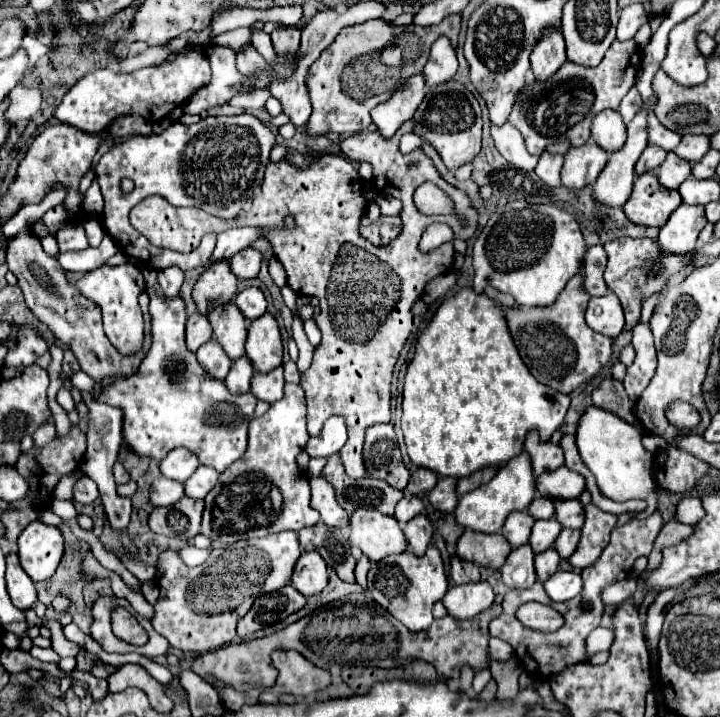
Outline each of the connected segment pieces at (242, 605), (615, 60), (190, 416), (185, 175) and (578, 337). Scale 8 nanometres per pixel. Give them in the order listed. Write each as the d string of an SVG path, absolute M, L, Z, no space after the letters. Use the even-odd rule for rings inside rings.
M283 531L279 535L269 535L267 539L245 539L229 545L229 549L211 551L211 555L205 559L203 565L187 567L177 551L163 551L157 561L157 587L159 587L159 601L155 605L155 617L153 627L157 633L169 639L173 649L179 649L183 653L207 653L211 649L219 649L233 641L237 637L235 627L241 617L247 615L253 601L263 595L277 591L285 587L291 581L293 567L297 559L301 557L301 547L297 541L297 533Z
M633 39L623 43L613 41L597 67L565 63L549 81L545 81L545 85L525 85L513 105L509 123L521 131L527 151L531 155L541 155L547 145L561 141L569 141L571 147L579 147L589 141L589 127L595 115L603 109L619 107L625 93L635 85L639 65L641 51Z
M147 287L147 293L151 297L149 311L153 317L151 351L133 377L117 379L93 397L125 409L123 439L137 455L163 459L175 447L187 447L199 457L201 465L223 473L247 449L247 425L253 417L257 399L251 393L231 395L223 381L213 381L201 373L195 353L189 353L185 345L187 313L181 297L167 299L157 295L155 287ZM215 411L217 421L209 421Z
M249 113L235 117L207 117L195 125L173 123L161 135L135 135L125 143L115 145L95 165L97 183L105 197L105 209L101 215L103 225L117 241L119 251L127 253L127 257L139 261L145 267L159 271L169 265L177 265L183 271L189 271L199 265L207 265L217 234L205 235L197 251L191 251L189 255L171 249L157 249L129 223L129 211L145 197L161 195L171 205L203 207L217 217L233 219L241 213L245 201L253 195L253 185L261 183L273 147L273 131ZM123 177L129 177L135 183L135 189L129 195L119 191L119 181Z
M583 267L571 277L563 293L553 305L529 307L529 309L505 309L505 321L515 347L529 367L531 375L561 393L571 393L581 383L591 379L611 359L611 339L595 333L585 323L585 309L591 295L583 287Z

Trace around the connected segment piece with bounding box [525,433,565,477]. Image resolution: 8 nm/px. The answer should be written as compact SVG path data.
M529 433L525 441L525 451L531 457L535 477L539 477L545 471L555 471L557 467L563 465L563 459L565 459L561 457L561 447L551 443L541 443L539 433Z

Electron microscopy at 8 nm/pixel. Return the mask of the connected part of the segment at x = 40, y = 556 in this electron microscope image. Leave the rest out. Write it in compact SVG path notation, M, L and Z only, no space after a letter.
M29 523L19 535L19 559L25 573L37 583L49 579L61 557L65 541L57 527L45 523Z

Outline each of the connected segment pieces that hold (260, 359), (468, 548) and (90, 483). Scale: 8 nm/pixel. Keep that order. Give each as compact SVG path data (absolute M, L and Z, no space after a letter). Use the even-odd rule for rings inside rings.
M265 313L265 317L259 317L257 321L251 323L245 343L245 355L259 373L269 373L281 365L283 345L273 315Z
M465 531L459 537L457 551L455 551L457 557L489 569L501 569L509 553L511 553L511 545L503 535L469 533L469 531Z
M83 475L73 485L73 501L77 501L77 503L93 503L97 497L99 497L97 483L93 479L89 479L87 475Z

